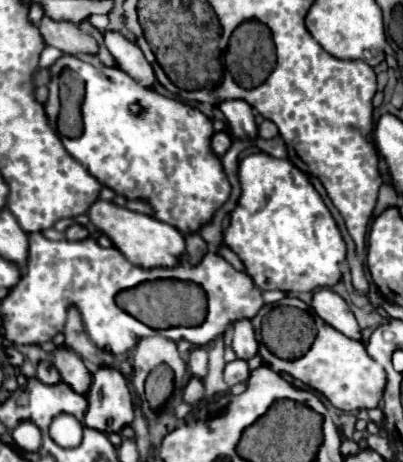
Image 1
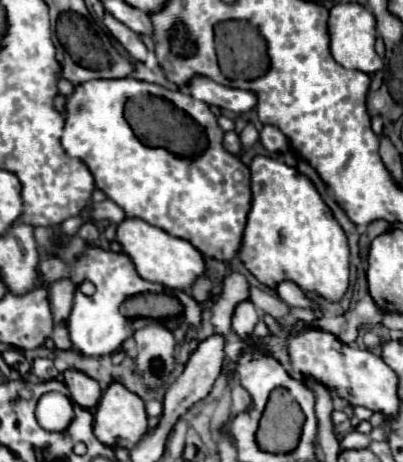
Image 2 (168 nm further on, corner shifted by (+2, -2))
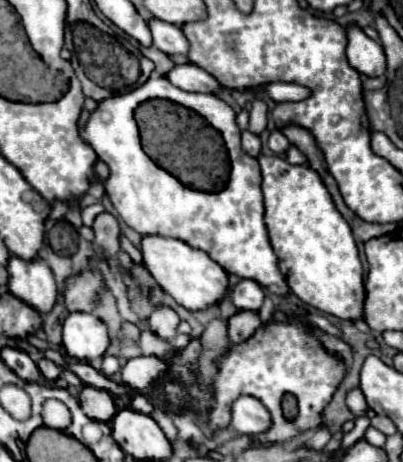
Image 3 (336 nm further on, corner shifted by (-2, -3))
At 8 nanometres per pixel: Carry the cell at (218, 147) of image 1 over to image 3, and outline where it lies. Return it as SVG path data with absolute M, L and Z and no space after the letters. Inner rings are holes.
M244 130L244 132L242 132L242 148L246 150L246 154L258 156L258 154L260 154L260 148L262 148L262 142L260 142L260 138L258 138L256 134Z

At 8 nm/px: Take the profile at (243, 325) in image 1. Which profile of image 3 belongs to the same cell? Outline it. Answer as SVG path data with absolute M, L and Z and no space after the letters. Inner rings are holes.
M240 280L234 286L230 298L238 310L260 310L264 302L264 290L254 280Z

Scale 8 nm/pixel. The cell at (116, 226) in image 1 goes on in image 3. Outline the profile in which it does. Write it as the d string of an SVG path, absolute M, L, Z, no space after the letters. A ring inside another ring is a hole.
M144 236L142 238L142 256L144 266L154 276L154 280L184 308L188 310L206 310L218 304L228 292L228 274L214 262L206 252L190 248L182 240L164 238L164 236Z

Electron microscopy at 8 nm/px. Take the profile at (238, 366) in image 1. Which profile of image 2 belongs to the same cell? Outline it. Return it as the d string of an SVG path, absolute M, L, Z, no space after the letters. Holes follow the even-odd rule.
M234 381L232 383L232 415L246 409L246 405L250 405L250 395L238 381Z

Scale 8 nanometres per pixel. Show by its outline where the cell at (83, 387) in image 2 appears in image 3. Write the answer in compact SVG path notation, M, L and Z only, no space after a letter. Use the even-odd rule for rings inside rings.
M84 386L80 390L80 406L84 410L84 414L92 420L98 422L110 422L116 414L116 404L114 398L104 392L104 390L96 390L92 386Z

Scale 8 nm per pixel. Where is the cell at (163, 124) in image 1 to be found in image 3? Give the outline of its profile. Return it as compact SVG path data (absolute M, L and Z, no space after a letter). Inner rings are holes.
M152 76L146 84L128 94L118 94L114 98L108 98L106 102L98 102L98 108L92 112L90 120L80 132L82 140L94 148L96 156L110 166L110 178L104 182L104 188L114 208L130 228L134 228L142 236L166 236L182 240L196 250L204 250L228 274L256 280L272 294L288 296L290 290L276 266L278 258L270 246L264 224L260 166L256 158L248 156L242 150L240 134L242 130L236 124L236 112L230 104L220 100L216 94L178 90L176 86L170 86L164 76ZM152 98L166 98L170 102L182 104L204 116L216 128L220 126L218 130L224 134L232 164L230 180L222 192L210 194L192 190L180 184L172 174L156 166L146 156L140 144L134 110L138 108L138 104Z

